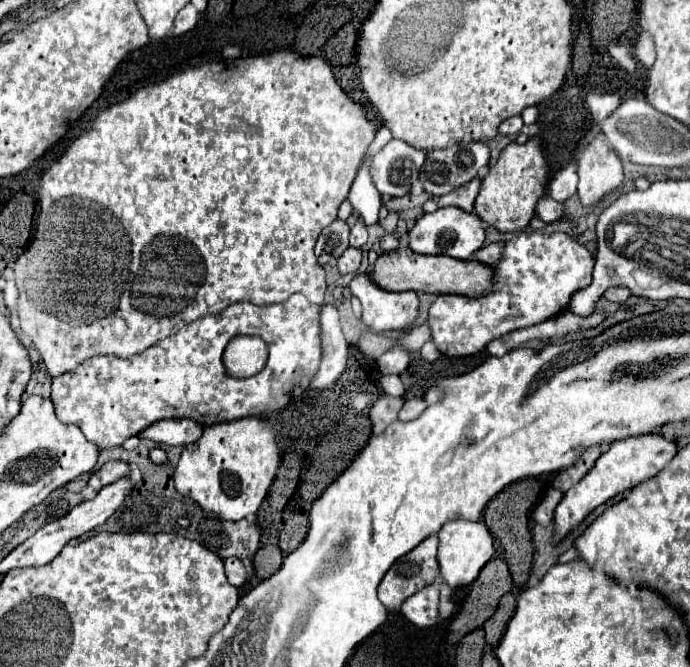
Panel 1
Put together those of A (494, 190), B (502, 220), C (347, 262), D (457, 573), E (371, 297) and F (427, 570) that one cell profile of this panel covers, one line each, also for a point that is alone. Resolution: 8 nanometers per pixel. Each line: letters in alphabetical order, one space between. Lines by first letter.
A B
C
D
E
F

